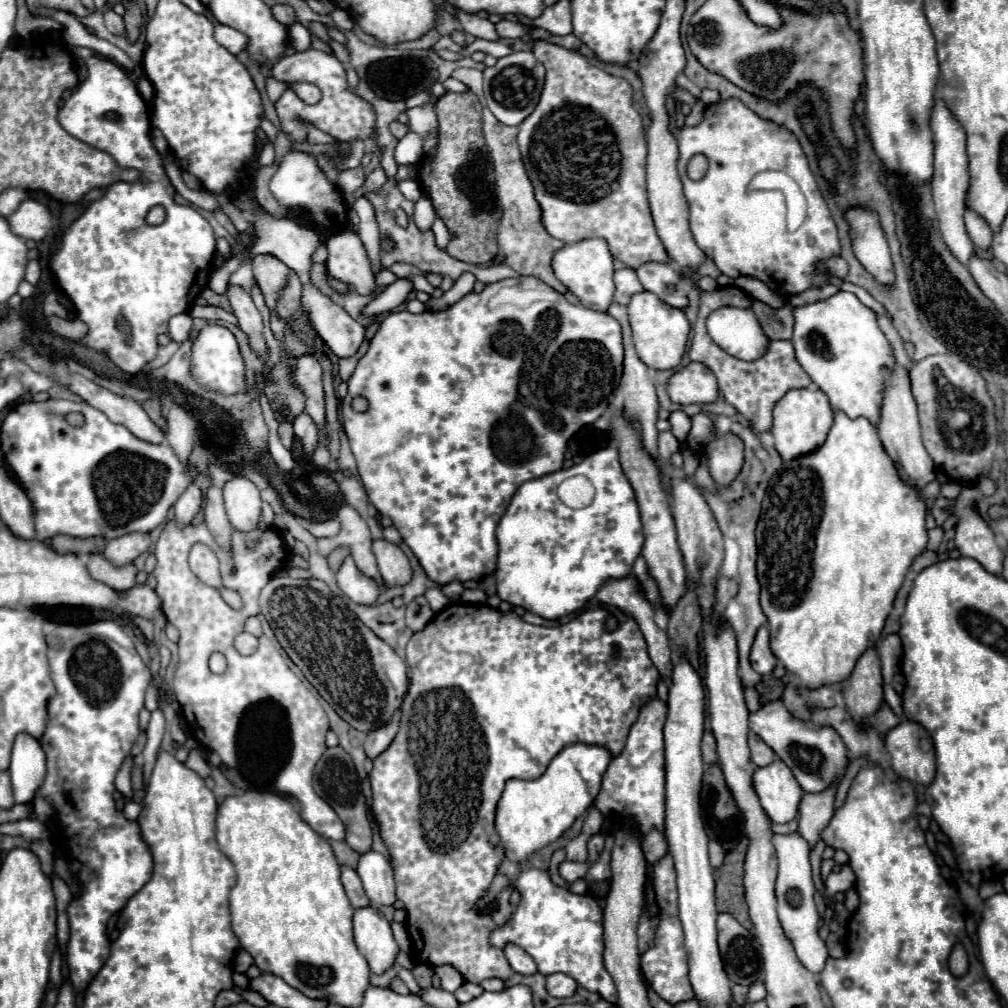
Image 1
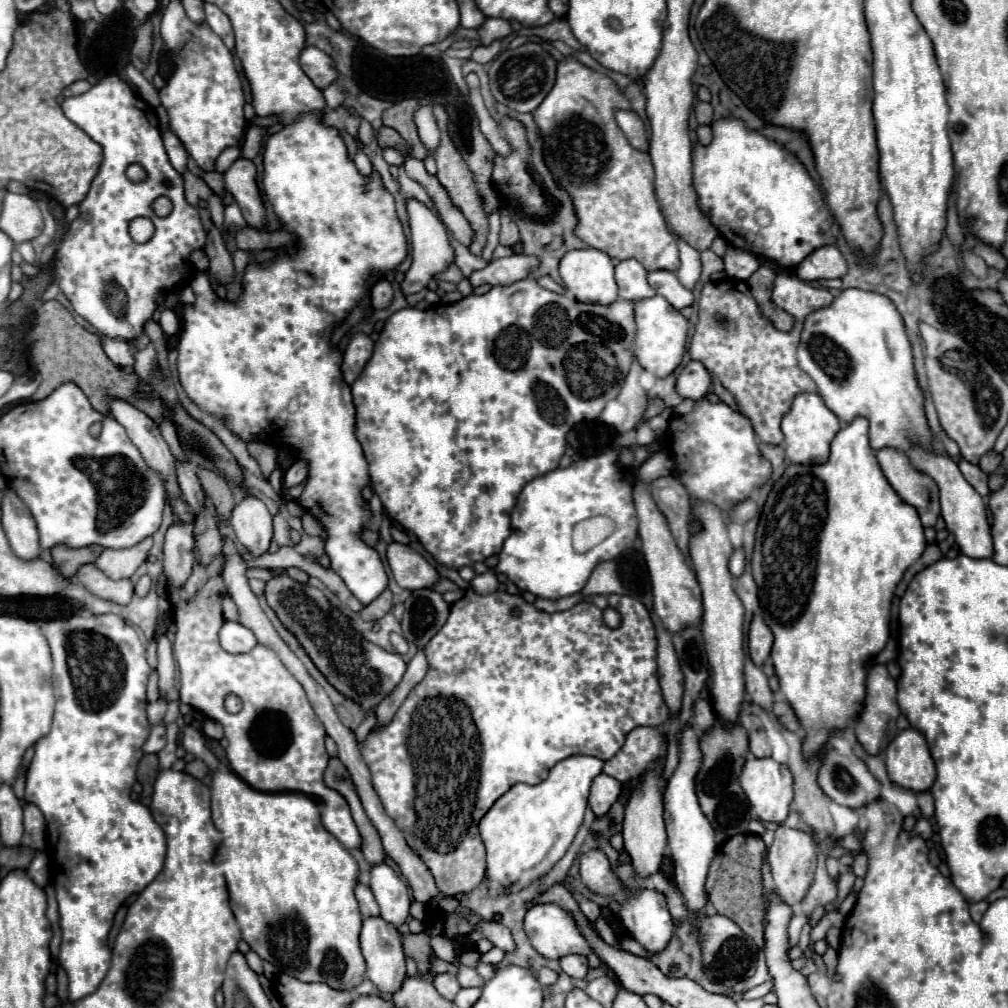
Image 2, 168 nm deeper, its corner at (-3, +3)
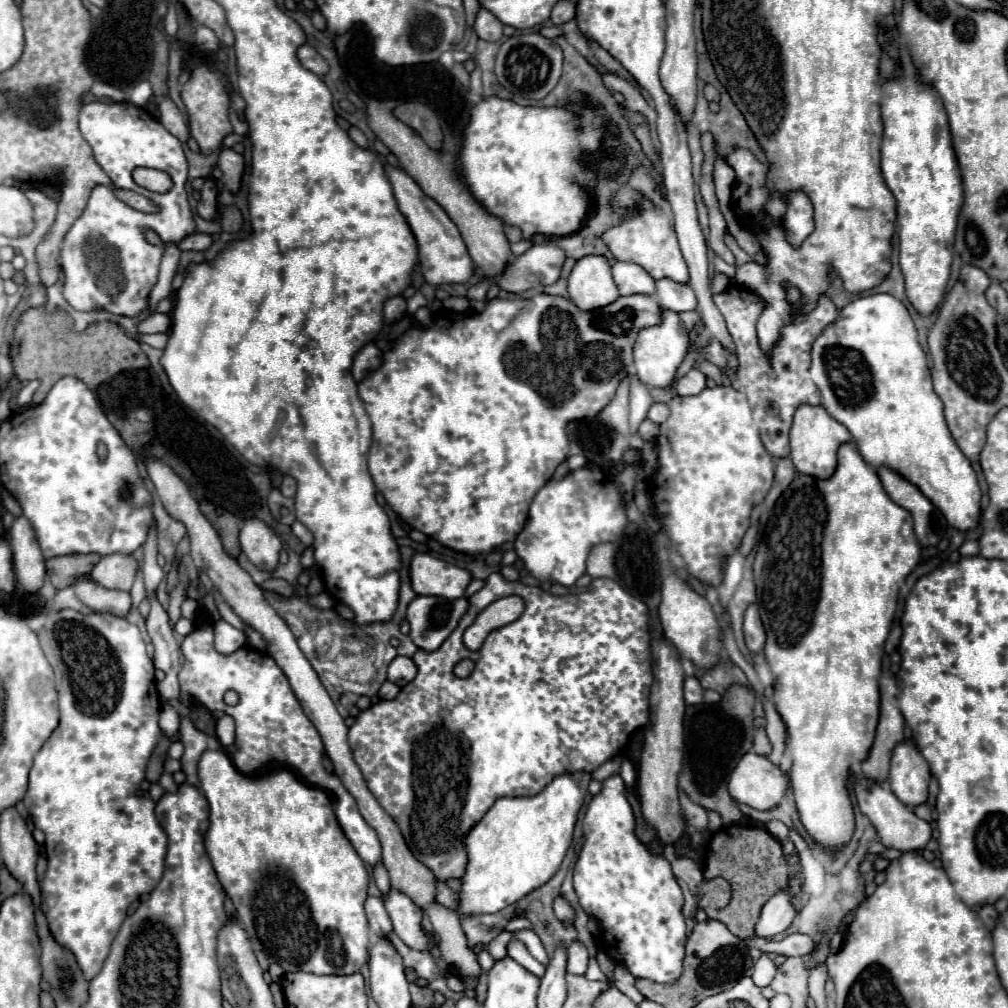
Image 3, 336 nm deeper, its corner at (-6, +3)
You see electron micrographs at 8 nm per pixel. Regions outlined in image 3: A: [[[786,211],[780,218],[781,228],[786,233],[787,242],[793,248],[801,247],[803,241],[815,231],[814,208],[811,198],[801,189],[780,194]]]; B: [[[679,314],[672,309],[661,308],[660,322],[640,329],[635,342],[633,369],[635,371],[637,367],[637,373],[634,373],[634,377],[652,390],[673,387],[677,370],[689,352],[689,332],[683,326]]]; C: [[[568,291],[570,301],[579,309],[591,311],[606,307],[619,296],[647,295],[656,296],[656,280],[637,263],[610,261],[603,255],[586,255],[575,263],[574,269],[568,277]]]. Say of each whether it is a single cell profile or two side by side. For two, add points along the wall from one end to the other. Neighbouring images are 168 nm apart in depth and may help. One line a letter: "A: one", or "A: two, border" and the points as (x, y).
A: one
B: one
C: two, border (612, 263), (612, 279), (620, 295)

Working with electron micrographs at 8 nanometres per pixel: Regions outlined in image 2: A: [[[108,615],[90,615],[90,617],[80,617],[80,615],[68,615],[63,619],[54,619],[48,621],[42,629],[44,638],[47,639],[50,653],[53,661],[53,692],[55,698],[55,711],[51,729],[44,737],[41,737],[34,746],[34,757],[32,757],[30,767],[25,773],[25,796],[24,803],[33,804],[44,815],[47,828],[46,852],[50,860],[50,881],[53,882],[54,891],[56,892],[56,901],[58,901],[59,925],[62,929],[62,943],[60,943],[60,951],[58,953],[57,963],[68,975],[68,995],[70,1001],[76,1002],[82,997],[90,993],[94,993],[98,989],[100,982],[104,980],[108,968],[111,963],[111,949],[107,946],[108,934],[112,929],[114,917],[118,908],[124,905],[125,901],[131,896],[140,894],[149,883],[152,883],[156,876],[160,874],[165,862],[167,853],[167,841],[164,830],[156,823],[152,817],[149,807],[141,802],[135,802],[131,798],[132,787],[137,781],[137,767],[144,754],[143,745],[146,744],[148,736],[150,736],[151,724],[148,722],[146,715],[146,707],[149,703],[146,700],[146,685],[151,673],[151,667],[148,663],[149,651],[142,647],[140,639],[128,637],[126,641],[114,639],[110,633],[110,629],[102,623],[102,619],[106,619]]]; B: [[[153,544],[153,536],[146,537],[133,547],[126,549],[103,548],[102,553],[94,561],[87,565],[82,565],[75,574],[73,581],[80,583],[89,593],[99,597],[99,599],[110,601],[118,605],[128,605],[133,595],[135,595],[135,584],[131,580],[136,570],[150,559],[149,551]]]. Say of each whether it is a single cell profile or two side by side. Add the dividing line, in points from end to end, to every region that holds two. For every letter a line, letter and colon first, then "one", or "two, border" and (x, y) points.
A: one
B: two, border (93, 564), (112, 579), (130, 579)

